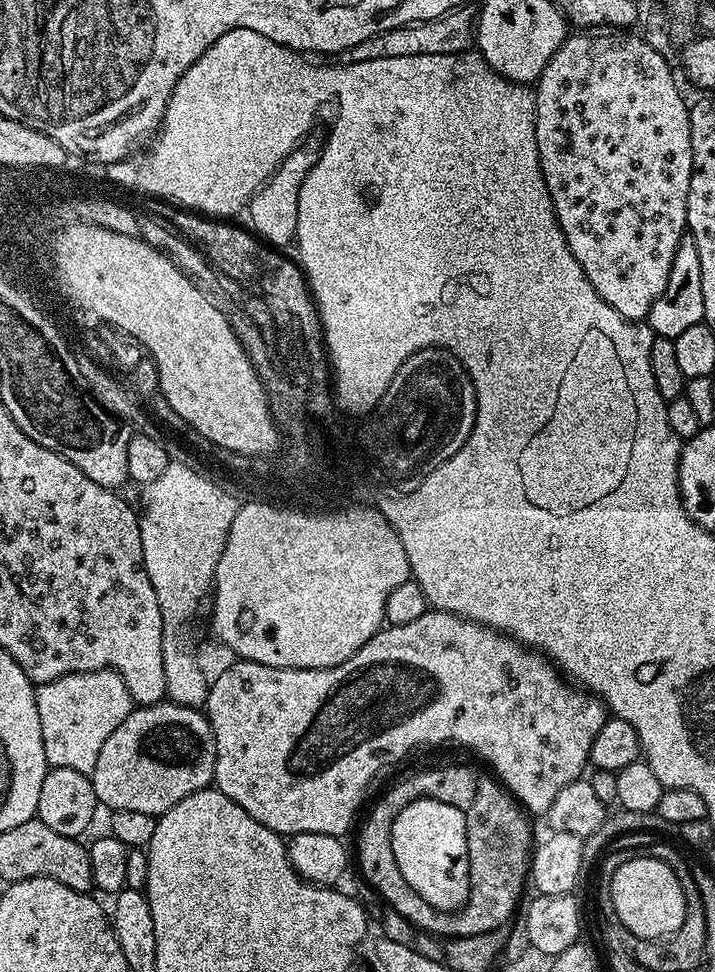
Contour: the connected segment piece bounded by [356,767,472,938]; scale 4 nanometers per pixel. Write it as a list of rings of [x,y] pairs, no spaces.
[[[432,767],[425,768],[408,778],[404,778],[392,785],[373,806],[369,812],[356,842],[358,864],[365,880],[378,892],[379,896],[394,911],[408,922],[414,923],[423,932],[428,932],[437,938],[472,936],[471,932],[464,932],[464,920],[456,919],[456,911],[444,912],[437,907],[430,906],[421,895],[418,894],[402,875],[397,858],[393,850],[393,826],[398,814],[410,804],[410,802],[423,799],[426,795],[426,784],[436,784],[436,771]]]

